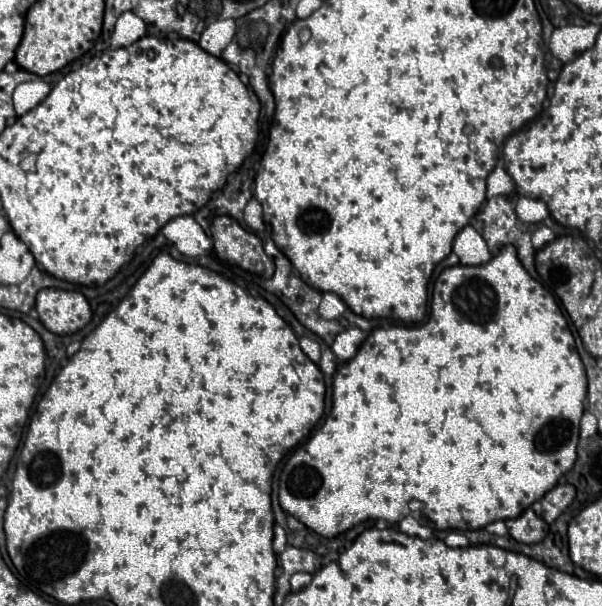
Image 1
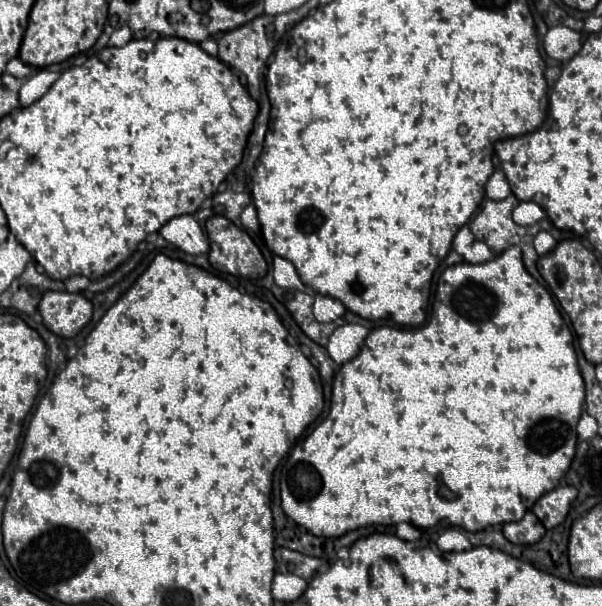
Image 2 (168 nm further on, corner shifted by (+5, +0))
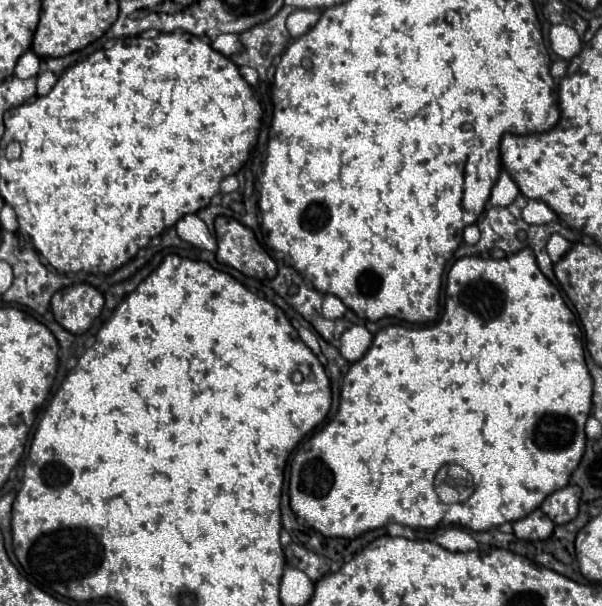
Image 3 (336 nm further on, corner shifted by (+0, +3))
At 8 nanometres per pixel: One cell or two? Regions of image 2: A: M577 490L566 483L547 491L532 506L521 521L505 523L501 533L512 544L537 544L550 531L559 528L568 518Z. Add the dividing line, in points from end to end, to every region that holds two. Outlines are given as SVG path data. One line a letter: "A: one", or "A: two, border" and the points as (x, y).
A: two, border (532, 510), (532, 513), (549, 531)

